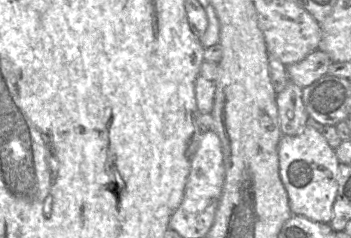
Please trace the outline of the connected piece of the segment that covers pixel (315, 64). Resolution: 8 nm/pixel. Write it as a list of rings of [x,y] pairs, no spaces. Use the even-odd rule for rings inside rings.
[[[316,49],[303,60],[287,65],[286,72],[289,80],[303,89],[326,75],[331,63],[325,52]]]

